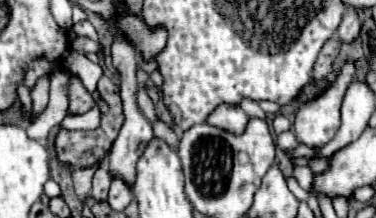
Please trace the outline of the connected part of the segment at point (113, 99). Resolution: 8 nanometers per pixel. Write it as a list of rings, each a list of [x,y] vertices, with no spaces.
[[[102,76],[100,82],[98,82],[98,90],[100,90],[100,96],[110,104],[110,110],[108,114],[102,116],[102,124],[100,128],[92,130],[92,132],[84,132],[84,130],[60,130],[58,136],[56,136],[56,154],[58,154],[58,160],[70,168],[92,168],[92,166],[98,166],[102,162],[102,158],[110,152],[120,128],[122,128],[122,122],[124,122],[124,112],[122,112],[122,98],[120,98],[120,88],[108,78],[108,76]]]

